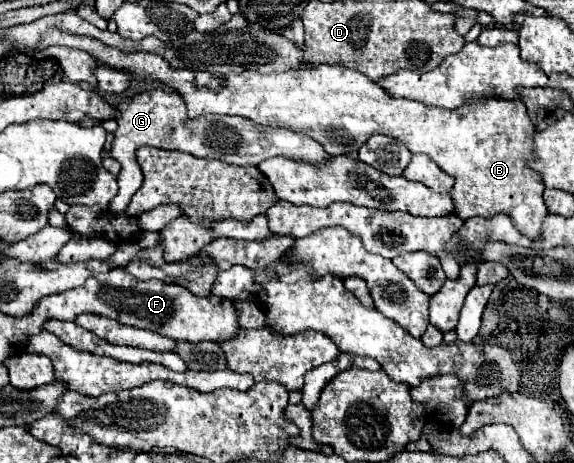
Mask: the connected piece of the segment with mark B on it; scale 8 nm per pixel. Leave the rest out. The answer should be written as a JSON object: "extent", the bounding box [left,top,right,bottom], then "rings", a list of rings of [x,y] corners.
{"extent":[30,28,548,240],"rings":[[[48,28],[40,44],[30,52],[40,52],[48,46],[62,44],[88,52],[108,68],[132,72],[144,80],[156,80],[170,86],[186,102],[186,114],[196,118],[200,114],[228,114],[248,118],[260,126],[288,128],[302,132],[320,142],[330,156],[356,154],[358,148],[372,134],[384,134],[400,140],[412,154],[430,156],[446,174],[456,182],[450,192],[454,200],[454,214],[462,220],[472,216],[492,218],[499,213],[508,214],[514,226],[528,238],[538,240],[542,220],[548,214],[542,192],[544,182],[538,172],[528,166],[526,158],[534,156],[534,124],[526,114],[526,106],[520,100],[486,100],[472,96],[456,110],[424,108],[414,100],[392,98],[376,82],[364,74],[338,68],[318,66],[314,70],[296,70],[284,74],[258,74],[256,70],[244,70],[240,74],[220,74],[220,88],[198,88],[192,70],[176,70],[162,56],[148,52],[120,52],[94,38],[70,34],[62,28]]]}

